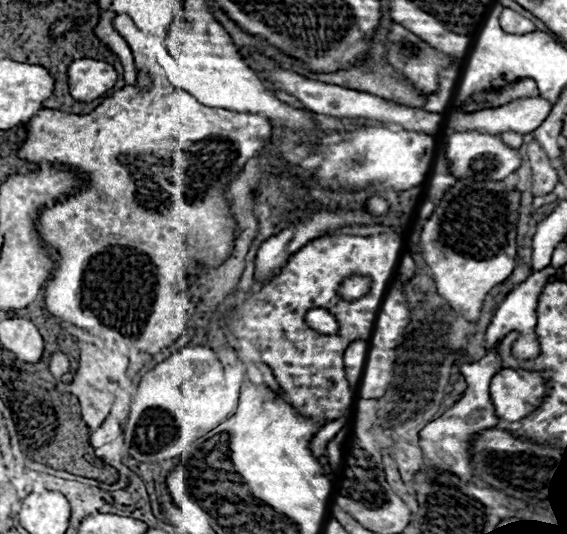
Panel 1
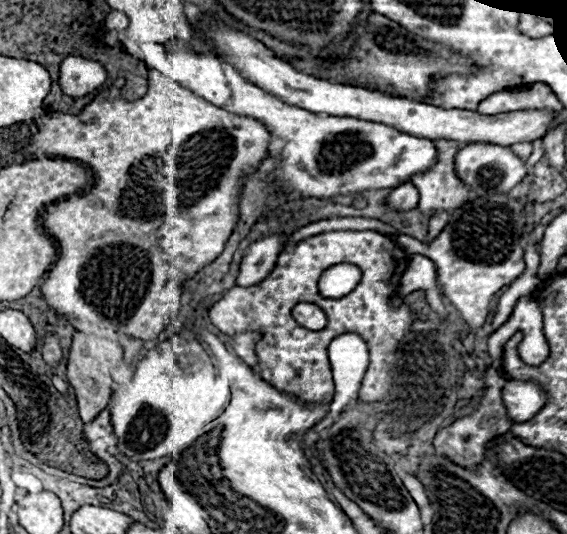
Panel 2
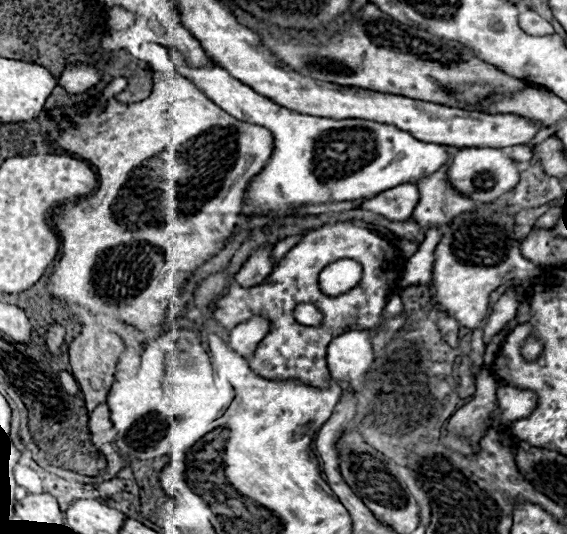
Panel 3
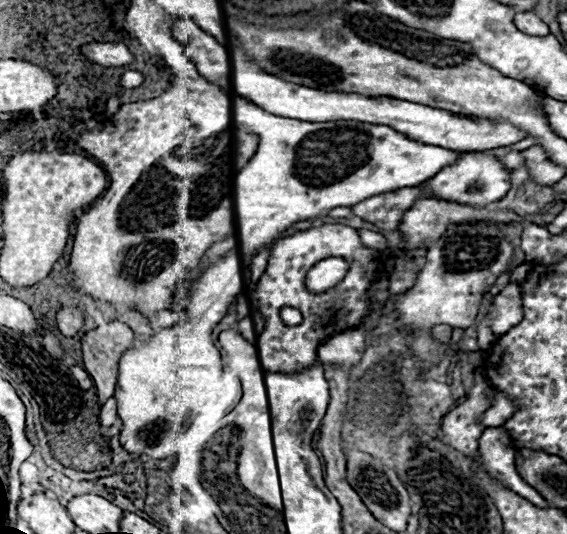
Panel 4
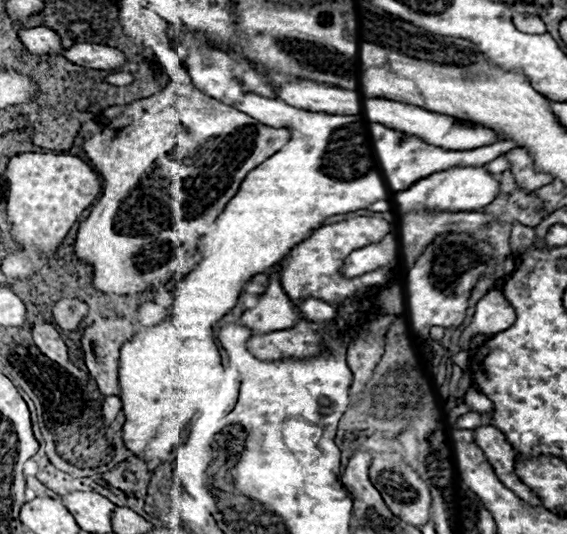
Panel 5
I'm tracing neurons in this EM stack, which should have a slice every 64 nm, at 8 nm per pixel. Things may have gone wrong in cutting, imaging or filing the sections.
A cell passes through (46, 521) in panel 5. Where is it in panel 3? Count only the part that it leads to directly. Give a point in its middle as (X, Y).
(41, 513)

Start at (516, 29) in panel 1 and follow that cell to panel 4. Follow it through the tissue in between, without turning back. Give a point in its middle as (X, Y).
(527, 22)

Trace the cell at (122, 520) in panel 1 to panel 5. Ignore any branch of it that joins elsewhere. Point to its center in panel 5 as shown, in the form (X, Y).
(93, 513)

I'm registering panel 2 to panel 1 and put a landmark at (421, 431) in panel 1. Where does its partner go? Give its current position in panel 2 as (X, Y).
(434, 435)

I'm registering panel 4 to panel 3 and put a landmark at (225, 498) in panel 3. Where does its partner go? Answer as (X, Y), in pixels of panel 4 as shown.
(232, 496)

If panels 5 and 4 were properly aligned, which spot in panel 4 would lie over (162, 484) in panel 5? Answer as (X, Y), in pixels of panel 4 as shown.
(164, 484)

